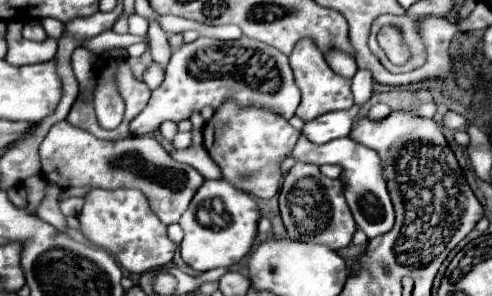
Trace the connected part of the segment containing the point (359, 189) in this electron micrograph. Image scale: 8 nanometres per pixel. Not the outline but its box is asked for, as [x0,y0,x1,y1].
[288,136,394,238]

